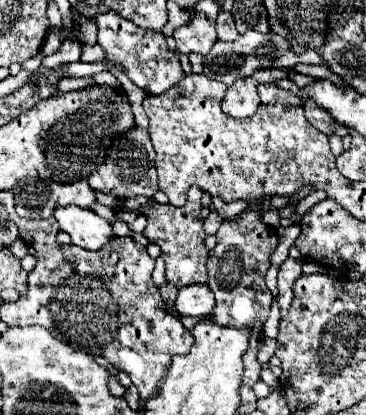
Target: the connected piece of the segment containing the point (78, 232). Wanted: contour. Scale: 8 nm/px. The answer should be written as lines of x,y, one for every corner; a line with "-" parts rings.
60,206
56,208
54,218
60,224
60,230
70,234
72,244
80,248
100,250
104,248
104,244
114,240
112,226
98,214
92,214
92,210
88,208

